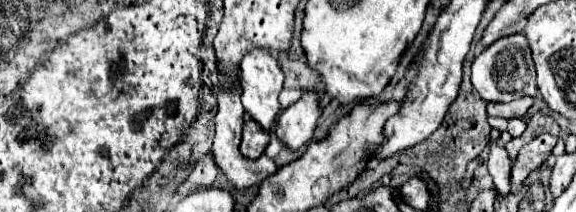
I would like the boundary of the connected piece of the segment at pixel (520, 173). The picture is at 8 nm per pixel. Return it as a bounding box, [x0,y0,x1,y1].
[511,134,557,188]

